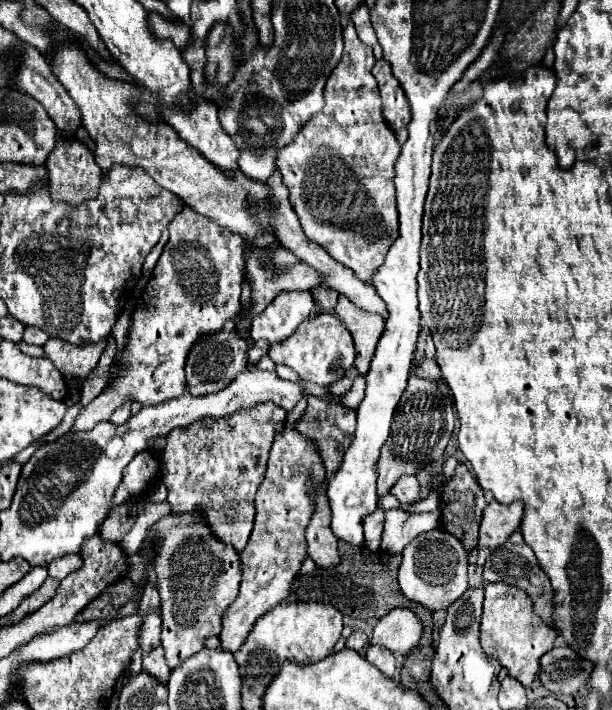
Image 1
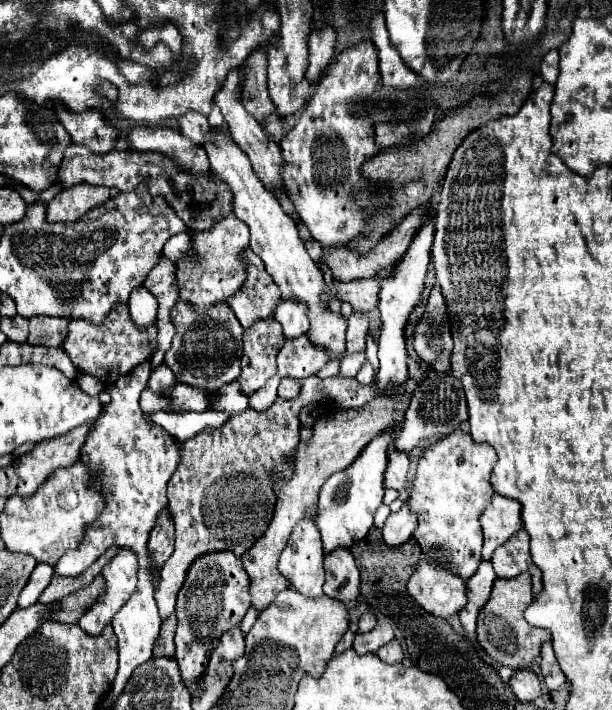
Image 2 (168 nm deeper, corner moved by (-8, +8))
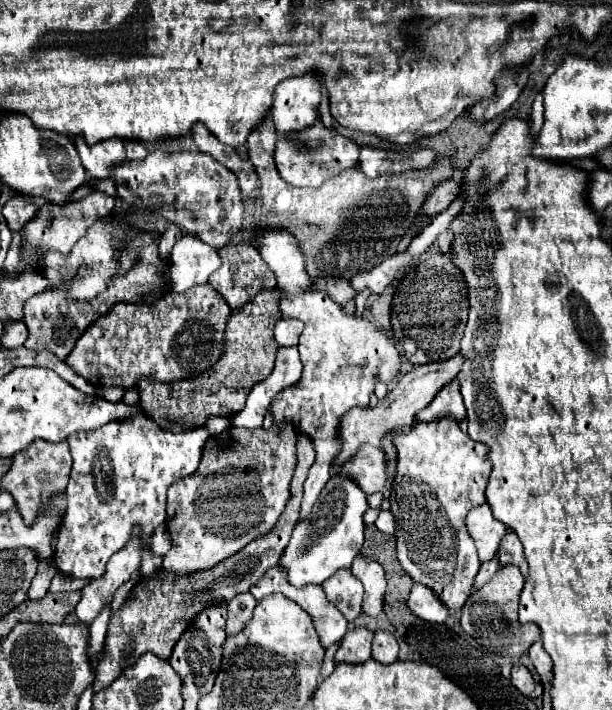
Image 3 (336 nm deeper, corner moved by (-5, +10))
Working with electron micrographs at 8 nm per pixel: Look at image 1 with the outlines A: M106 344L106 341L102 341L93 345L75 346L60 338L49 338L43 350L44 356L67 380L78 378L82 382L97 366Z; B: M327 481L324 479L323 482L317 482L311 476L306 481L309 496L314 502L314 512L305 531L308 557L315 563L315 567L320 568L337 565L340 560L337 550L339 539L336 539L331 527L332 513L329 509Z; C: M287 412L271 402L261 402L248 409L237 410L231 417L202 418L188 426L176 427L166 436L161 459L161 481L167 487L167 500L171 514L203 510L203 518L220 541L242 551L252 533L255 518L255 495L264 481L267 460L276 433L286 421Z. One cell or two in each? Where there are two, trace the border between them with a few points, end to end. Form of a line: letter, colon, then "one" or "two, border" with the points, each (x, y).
A: one
B: one
C: one

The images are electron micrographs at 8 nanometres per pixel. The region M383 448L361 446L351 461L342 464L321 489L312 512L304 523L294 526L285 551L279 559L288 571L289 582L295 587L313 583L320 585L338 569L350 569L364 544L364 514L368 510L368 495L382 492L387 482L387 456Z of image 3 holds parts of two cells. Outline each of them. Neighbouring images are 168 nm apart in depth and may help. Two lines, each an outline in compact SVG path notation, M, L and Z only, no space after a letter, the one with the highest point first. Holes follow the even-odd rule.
M372 445L361 446L351 461L342 464L334 472L346 473L360 484L365 494L382 492L387 482L387 456L383 448Z
M333 472L332 478L321 489L309 518L294 526L279 559L279 564L288 571L289 582L295 587L309 583L320 585L338 569L350 569L364 544L364 514L369 507L368 495L353 477Z

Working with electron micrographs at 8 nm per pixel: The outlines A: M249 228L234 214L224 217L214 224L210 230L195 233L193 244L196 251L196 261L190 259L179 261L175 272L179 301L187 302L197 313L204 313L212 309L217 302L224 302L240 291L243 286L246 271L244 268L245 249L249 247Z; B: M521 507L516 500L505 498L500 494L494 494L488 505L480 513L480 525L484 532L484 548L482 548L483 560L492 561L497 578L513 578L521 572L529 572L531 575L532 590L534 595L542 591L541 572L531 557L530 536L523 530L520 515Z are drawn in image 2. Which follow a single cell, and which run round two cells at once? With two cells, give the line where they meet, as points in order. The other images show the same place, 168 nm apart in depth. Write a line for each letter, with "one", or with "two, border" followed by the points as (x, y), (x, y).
A: one
B: two, border (522, 529), (518, 529), (504, 541), (492, 553), (491, 560)

